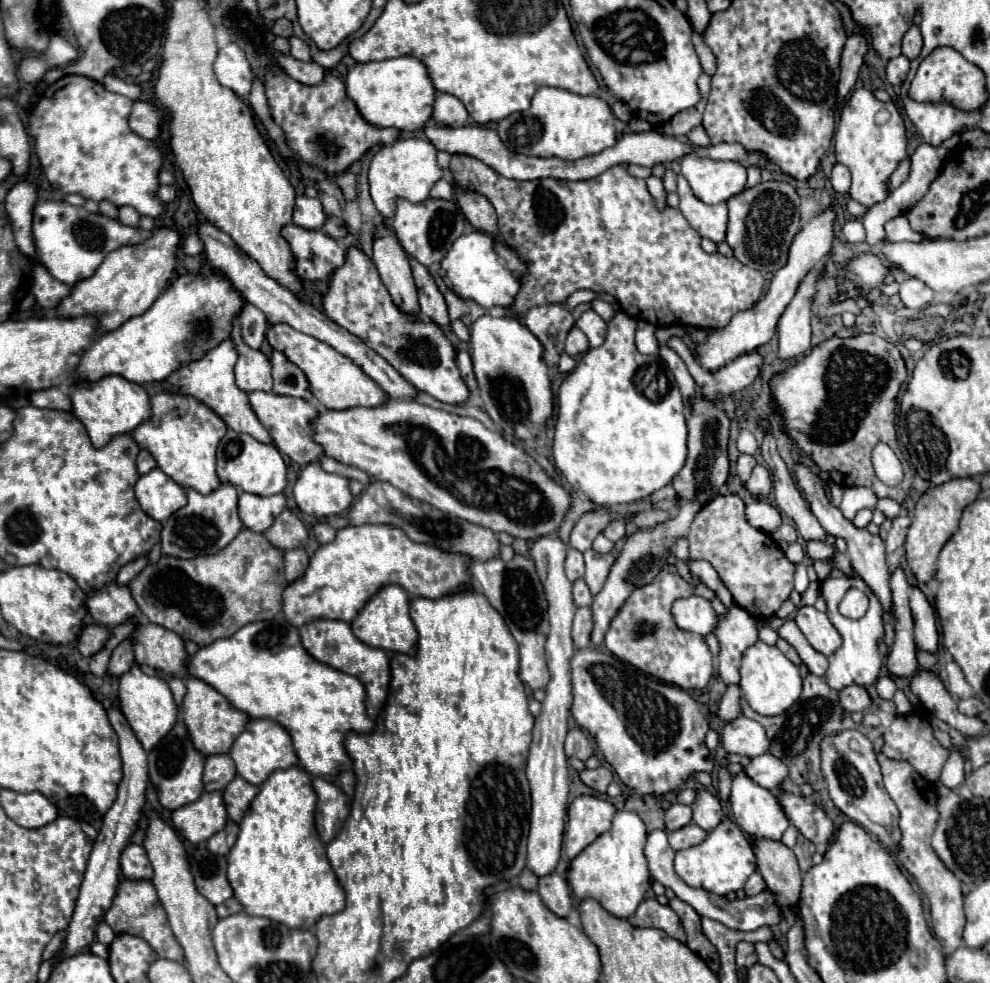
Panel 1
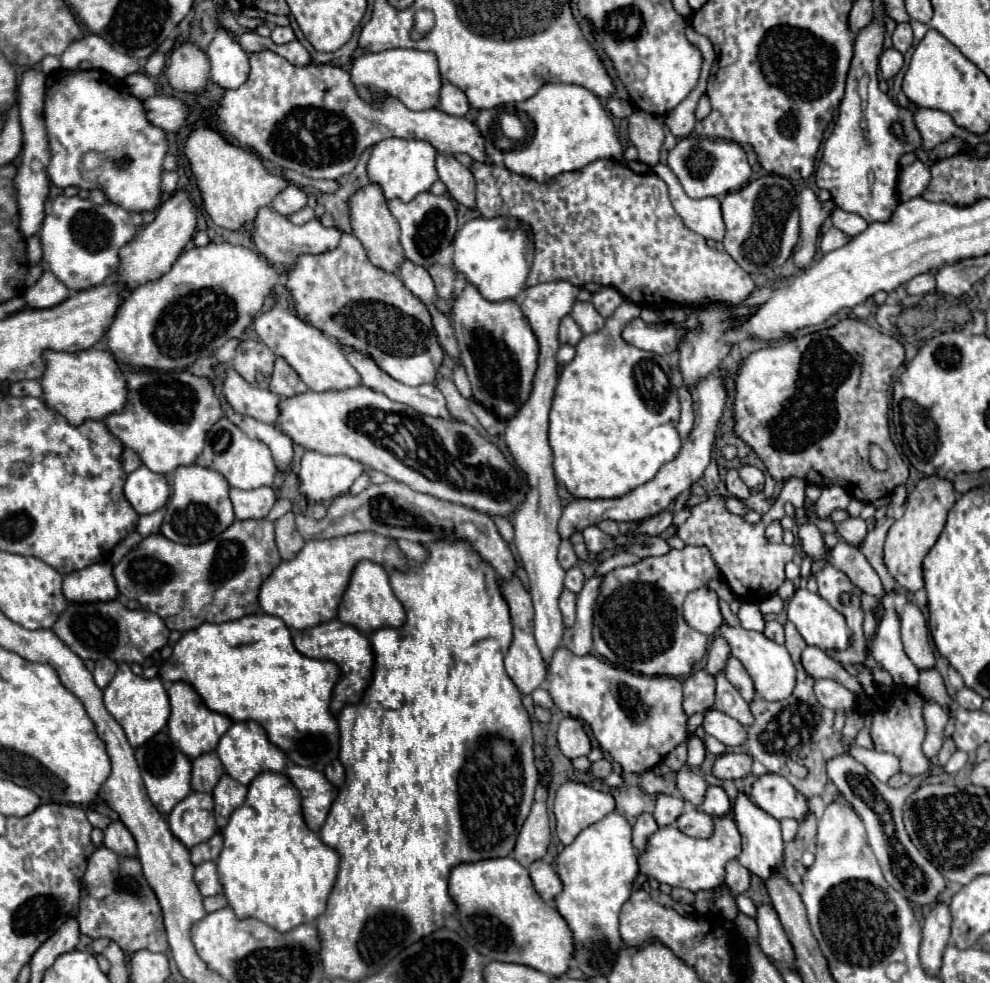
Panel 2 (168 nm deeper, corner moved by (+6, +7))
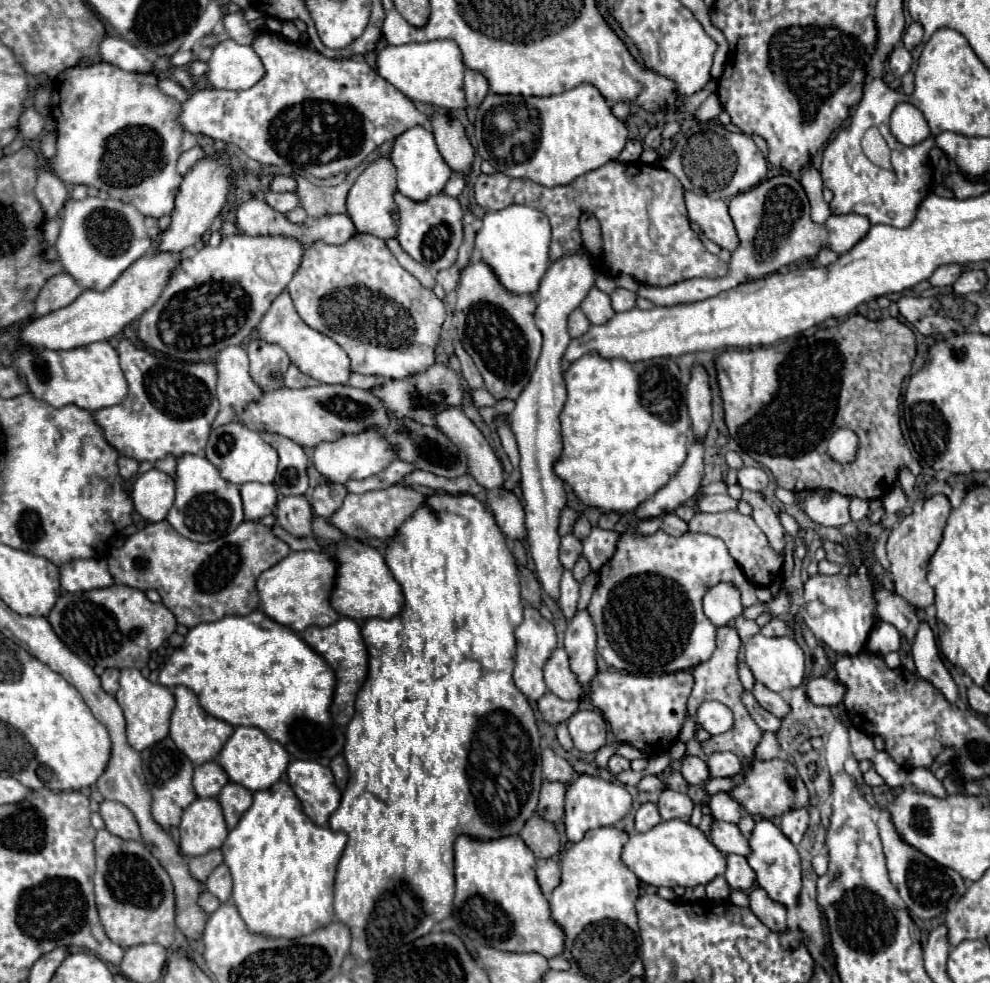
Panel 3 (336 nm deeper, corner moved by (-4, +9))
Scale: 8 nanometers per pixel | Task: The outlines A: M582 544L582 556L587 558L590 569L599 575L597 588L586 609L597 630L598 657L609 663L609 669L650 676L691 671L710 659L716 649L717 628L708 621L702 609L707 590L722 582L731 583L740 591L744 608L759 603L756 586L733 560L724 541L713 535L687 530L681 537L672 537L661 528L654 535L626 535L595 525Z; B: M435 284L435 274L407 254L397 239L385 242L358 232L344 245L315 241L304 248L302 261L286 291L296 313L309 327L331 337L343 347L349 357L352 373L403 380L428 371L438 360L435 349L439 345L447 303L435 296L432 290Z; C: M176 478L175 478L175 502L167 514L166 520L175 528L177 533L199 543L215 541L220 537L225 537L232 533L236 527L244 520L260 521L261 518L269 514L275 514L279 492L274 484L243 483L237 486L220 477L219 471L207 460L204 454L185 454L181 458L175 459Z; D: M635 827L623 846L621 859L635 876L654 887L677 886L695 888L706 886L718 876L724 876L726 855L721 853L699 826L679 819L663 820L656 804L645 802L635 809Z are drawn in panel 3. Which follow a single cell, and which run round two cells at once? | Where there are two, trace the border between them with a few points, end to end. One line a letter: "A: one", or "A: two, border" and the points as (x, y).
A: two, border (622, 534), (618, 539), (613, 555), (597, 571)
B: two, border (386, 242), (386, 246), (394, 258), (425, 287), (431, 288)
C: two, border (240, 486), (239, 493), (245, 519)
D: two, border (663, 820), (645, 832), (633, 831)

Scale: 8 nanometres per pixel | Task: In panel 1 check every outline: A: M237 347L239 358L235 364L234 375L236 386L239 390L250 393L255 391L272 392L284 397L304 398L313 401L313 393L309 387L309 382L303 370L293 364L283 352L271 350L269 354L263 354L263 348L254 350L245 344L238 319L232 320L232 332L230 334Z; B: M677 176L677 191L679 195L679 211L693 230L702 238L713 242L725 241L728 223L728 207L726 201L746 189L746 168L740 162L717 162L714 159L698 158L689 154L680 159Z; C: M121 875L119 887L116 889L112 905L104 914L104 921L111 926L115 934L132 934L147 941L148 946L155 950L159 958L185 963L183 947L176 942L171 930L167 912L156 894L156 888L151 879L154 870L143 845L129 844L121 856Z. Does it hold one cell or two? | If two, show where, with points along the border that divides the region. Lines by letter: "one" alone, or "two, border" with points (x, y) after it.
A: two, border (269, 354), (268, 358), (273, 382), (271, 386), (272, 391)
B: two, border (678, 172), (686, 179), (692, 193), (702, 201), (710, 204), (725, 203)
C: two, border (122, 878), (133, 878), (135, 880), (145, 878), (150, 880)

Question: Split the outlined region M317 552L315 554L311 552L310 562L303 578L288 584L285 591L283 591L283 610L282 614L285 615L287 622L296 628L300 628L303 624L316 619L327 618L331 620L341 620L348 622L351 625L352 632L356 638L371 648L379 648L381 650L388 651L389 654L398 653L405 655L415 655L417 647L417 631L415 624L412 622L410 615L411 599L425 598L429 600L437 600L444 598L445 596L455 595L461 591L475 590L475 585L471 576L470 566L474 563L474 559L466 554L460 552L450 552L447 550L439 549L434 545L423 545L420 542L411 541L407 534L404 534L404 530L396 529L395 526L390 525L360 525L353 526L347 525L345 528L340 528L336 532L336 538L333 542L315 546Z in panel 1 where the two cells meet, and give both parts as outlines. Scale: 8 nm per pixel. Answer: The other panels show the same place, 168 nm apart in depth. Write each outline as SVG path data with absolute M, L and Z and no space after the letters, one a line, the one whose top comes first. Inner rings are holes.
M347 525L336 532L333 542L315 546L317 552L311 552L310 562L303 578L288 584L283 591L283 610L287 622L296 628L316 619L327 618L351 623L365 604L381 590L395 584L401 586L410 599L425 598L437 600L445 596L455 595L461 591L475 590L470 566L474 559L460 552L450 552L434 545L423 545L411 541L404 530L390 525Z
M389 584L381 588L351 621L352 632L371 648L379 648L388 651L389 654L415 655L417 631L411 619L410 608L411 599L407 592L401 586Z

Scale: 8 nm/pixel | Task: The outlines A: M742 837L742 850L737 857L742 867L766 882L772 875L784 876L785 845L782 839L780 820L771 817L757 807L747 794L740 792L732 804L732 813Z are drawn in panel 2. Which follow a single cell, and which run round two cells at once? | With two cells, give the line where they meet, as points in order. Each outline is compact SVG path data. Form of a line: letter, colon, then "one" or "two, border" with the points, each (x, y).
A: one

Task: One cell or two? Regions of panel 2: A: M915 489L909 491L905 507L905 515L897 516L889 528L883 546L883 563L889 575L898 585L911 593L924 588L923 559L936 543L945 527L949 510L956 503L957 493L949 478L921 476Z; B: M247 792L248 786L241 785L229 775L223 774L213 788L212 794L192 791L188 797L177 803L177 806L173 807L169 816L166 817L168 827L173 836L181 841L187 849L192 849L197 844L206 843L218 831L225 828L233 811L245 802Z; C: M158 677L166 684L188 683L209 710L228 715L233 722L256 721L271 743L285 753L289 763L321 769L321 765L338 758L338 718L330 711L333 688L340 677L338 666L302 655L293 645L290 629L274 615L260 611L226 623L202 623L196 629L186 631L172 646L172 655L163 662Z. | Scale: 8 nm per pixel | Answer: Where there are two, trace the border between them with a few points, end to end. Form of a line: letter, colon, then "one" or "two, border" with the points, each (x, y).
A: one
B: two, border (212, 794), (213, 816), (216, 827), (219, 830)
C: one

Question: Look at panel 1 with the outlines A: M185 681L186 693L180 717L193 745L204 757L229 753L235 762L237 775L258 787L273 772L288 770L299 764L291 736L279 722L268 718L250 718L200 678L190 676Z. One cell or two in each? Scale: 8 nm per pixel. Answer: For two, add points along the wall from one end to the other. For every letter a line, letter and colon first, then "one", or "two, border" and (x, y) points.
A: two, border (250, 718), (232, 742), (229, 752)

